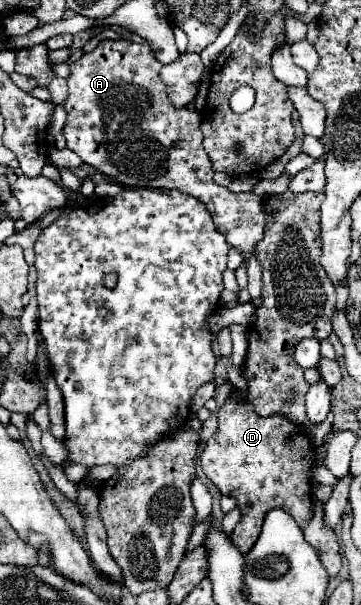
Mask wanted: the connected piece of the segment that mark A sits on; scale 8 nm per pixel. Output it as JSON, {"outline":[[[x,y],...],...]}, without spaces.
{"outline":[[[104,39],[92,53],[82,55],[76,63],[70,63],[68,77],[68,97],[64,103],[66,109],[66,125],[64,135],[68,141],[68,149],[72,149],[86,165],[92,165],[100,173],[108,175],[116,183],[124,187],[146,187],[156,191],[178,189],[186,195],[194,195],[212,215],[214,227],[218,233],[226,237],[226,243],[238,249],[244,257],[248,269],[248,293],[252,299],[260,297],[262,291],[262,265],[254,255],[254,249],[264,233],[264,207],[262,199],[256,193],[232,193],[226,187],[214,183],[214,169],[204,151],[204,137],[200,131],[202,117],[194,111],[176,109],[168,95],[166,85],[158,77],[162,63],[152,55],[150,47],[144,43],[126,43]]]}

